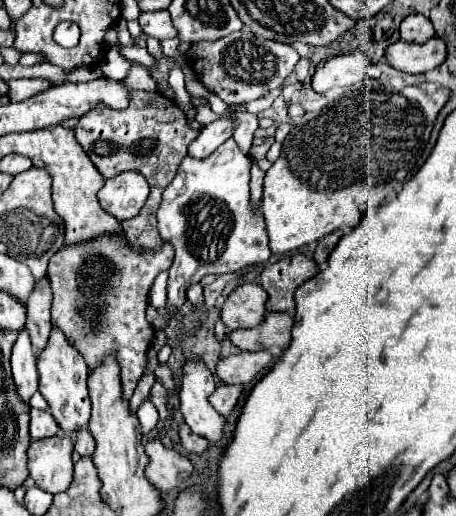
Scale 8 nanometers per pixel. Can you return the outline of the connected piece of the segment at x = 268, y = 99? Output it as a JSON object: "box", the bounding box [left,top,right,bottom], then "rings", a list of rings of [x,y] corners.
{"box":[246,88,282,114],"rings":[[[278,88],[278,90],[274,90],[274,92],[270,92],[270,94],[266,94],[266,96],[258,98],[258,100],[254,100],[254,102],[250,102],[250,104],[246,104],[248,112],[258,114],[258,112],[262,112],[262,110],[270,108],[270,106],[272,106],[272,102],[278,98],[278,94],[280,94],[280,92],[282,92],[282,88]]]}

